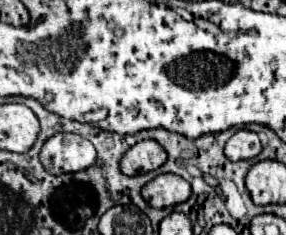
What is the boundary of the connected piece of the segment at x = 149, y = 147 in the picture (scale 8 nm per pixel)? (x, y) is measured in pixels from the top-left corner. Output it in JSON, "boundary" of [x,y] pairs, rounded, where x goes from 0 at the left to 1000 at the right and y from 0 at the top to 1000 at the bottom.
{"boundary":[[[497,596],[469,613],[420,681],[420,732],[434,749],[476,749],[552,723],[580,689],[580,647],[538,596]]]}

